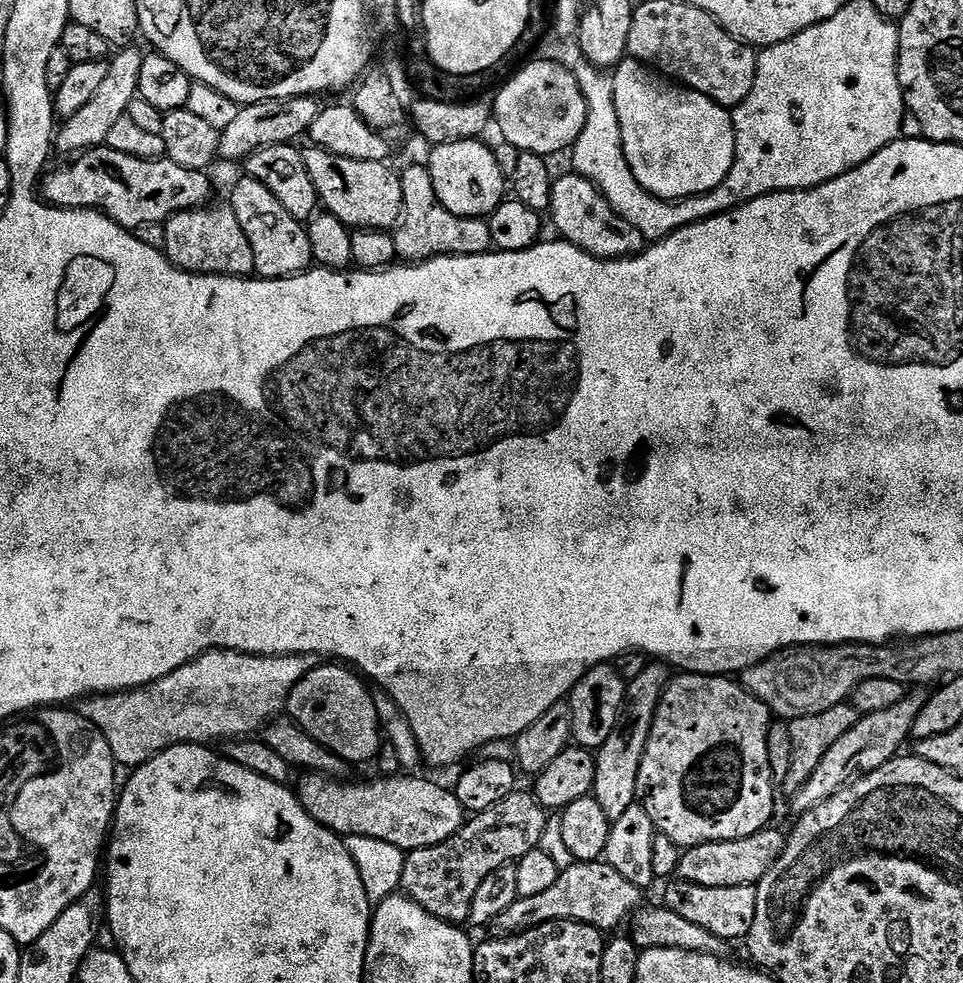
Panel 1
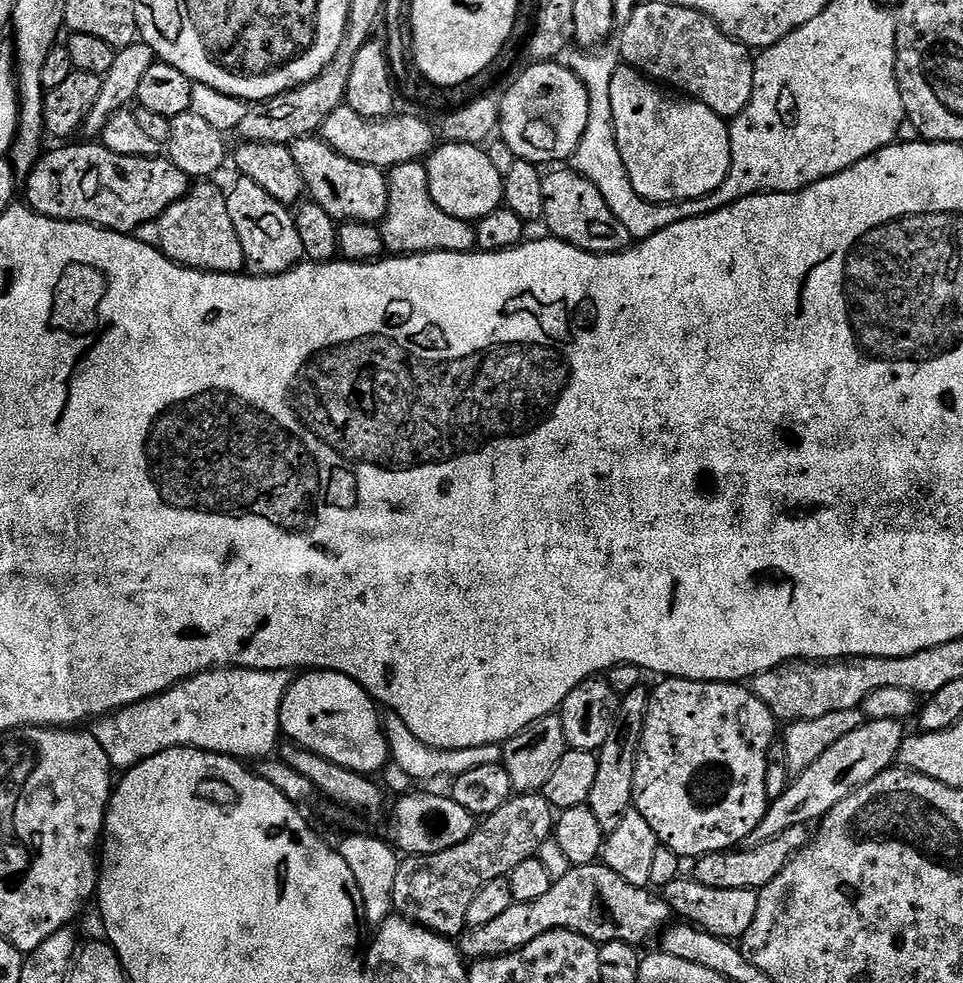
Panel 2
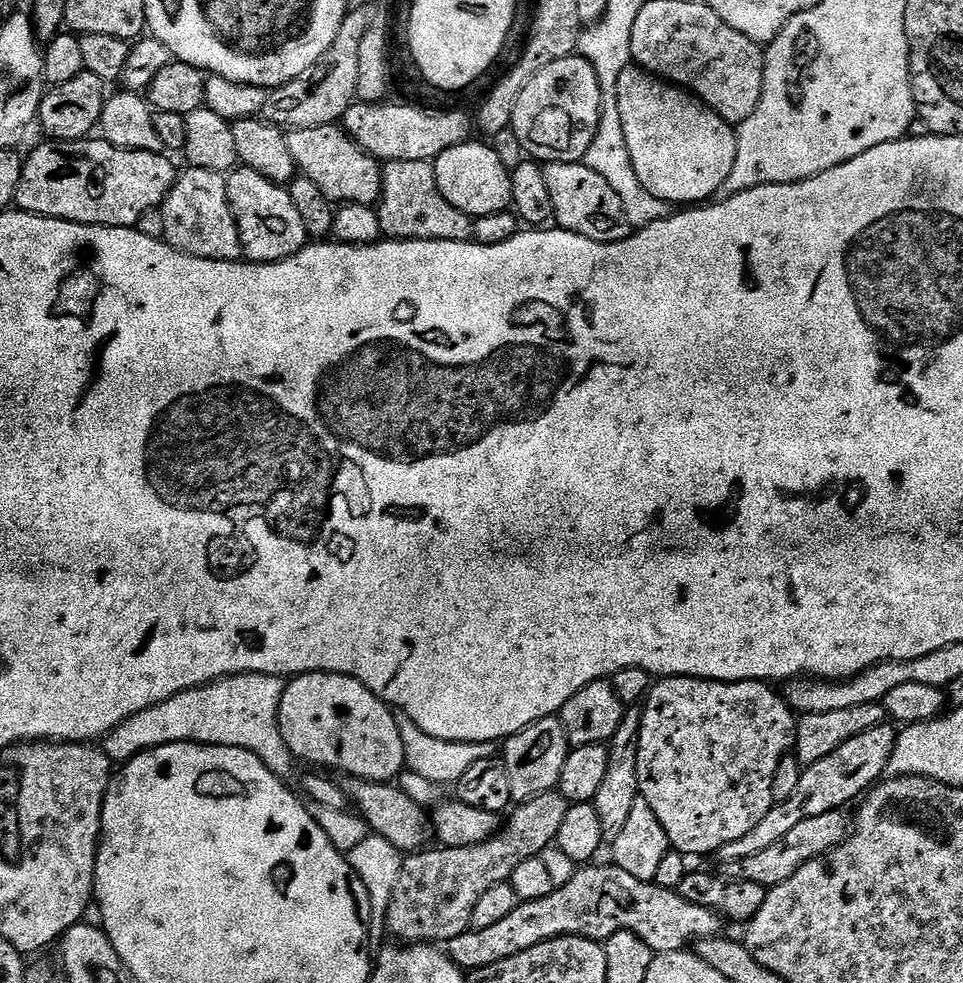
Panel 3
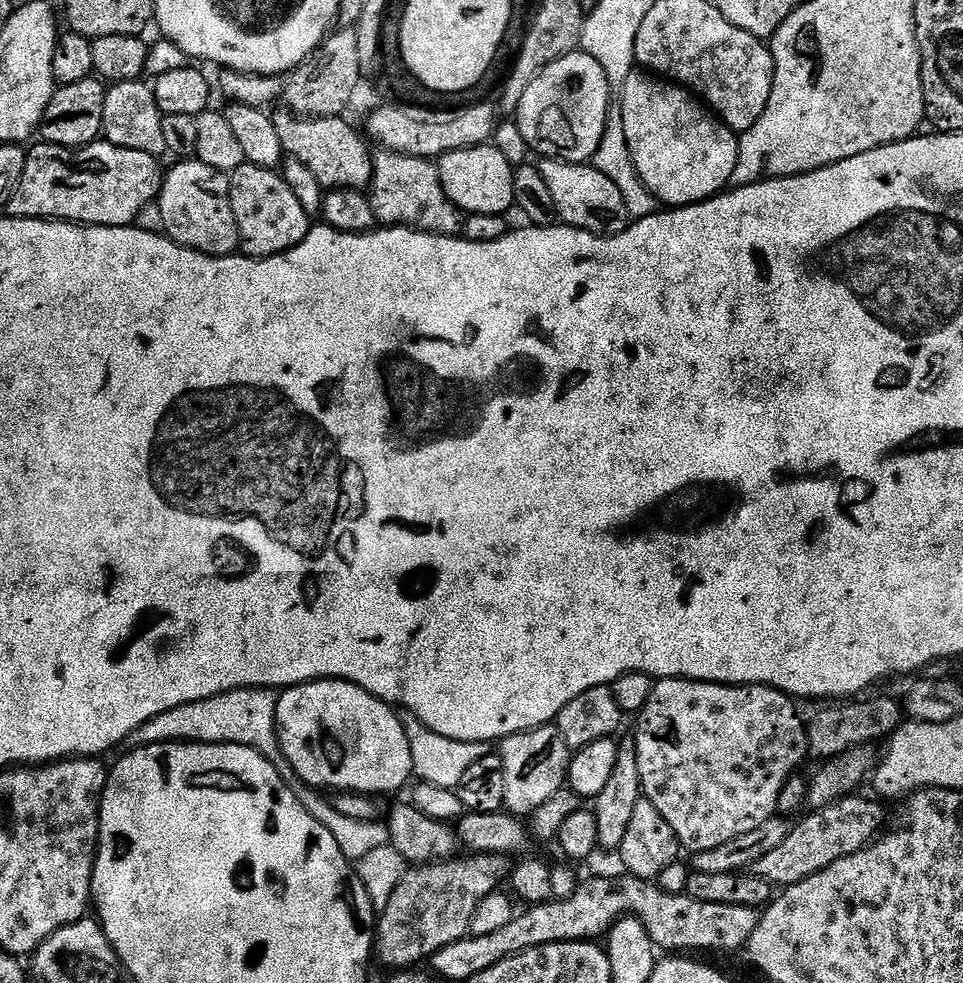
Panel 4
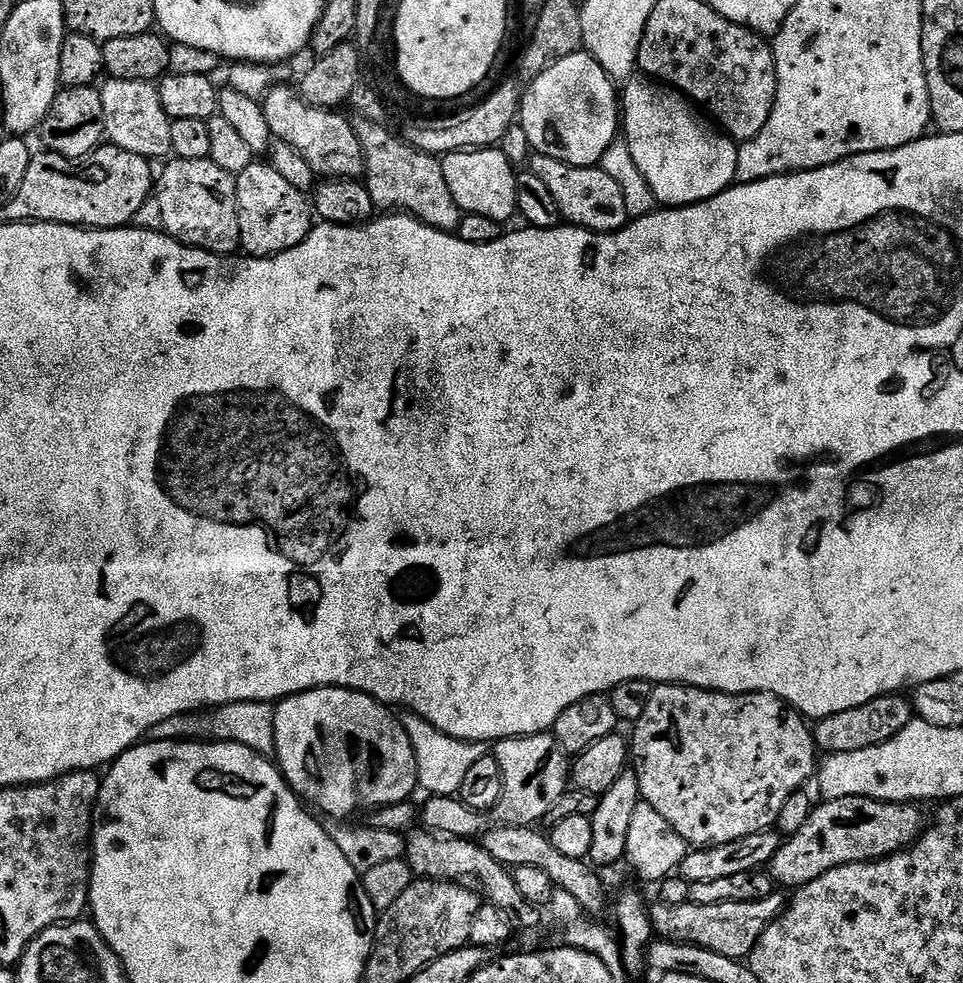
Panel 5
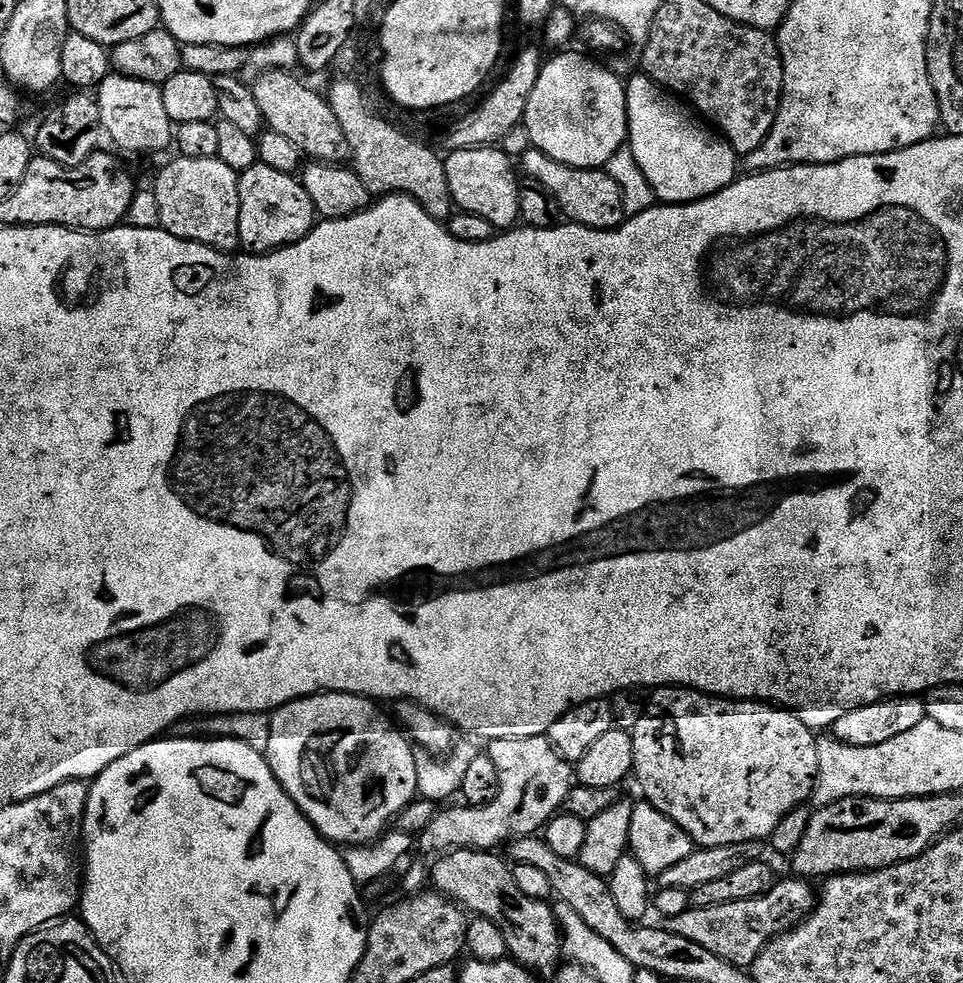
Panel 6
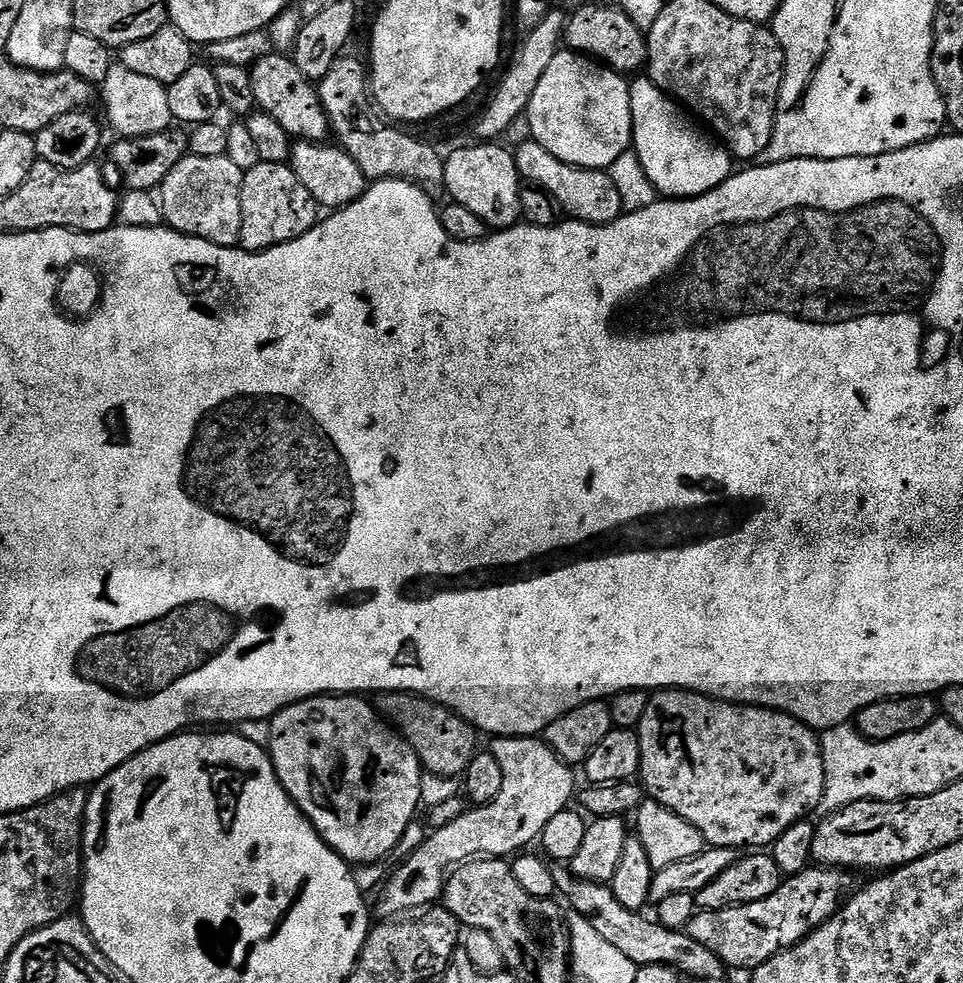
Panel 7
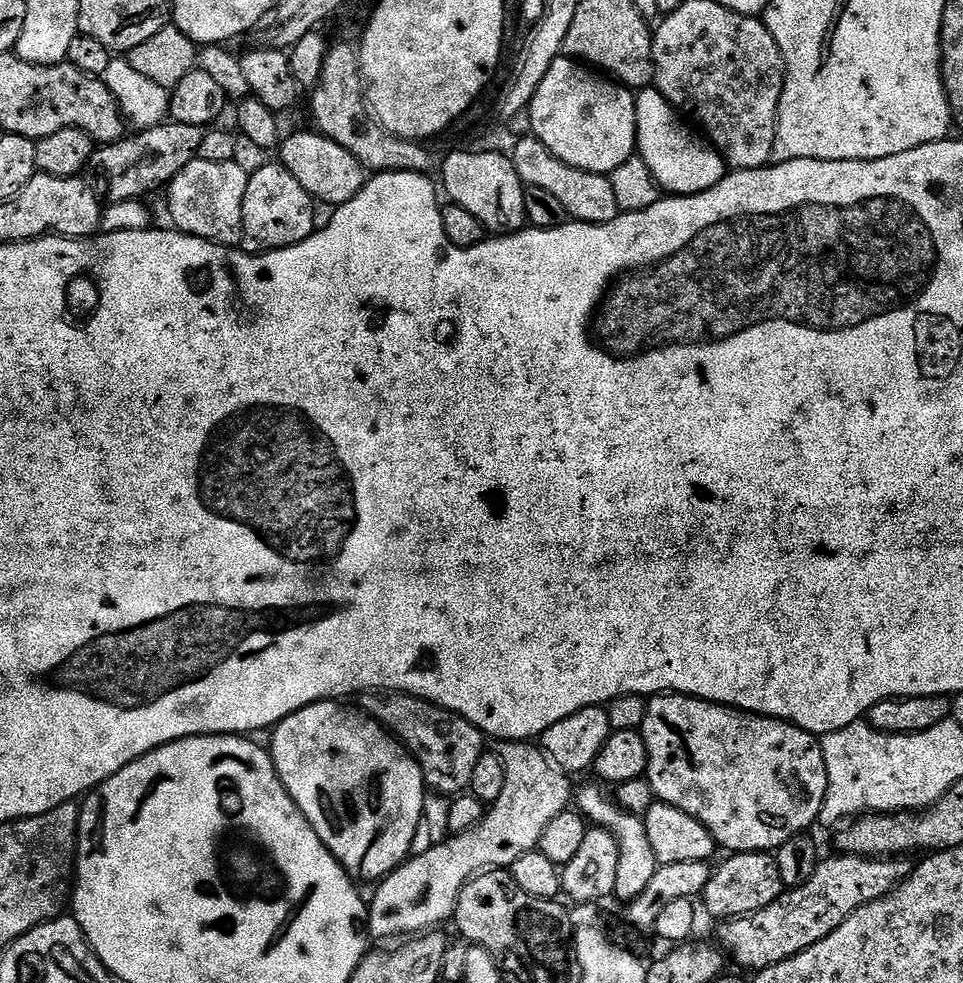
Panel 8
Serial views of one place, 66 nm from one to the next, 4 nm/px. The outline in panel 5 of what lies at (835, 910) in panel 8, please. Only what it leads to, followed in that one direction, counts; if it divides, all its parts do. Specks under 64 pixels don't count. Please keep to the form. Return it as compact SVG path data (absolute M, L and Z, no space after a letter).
M773 891L771 896L754 902L718 902L714 906L701 904L661 904L651 905L652 931L659 939L670 942L686 942L690 946L702 946L702 950L714 950L714 954L723 954L726 958L747 961L754 950L758 938L770 926L772 921L786 907L785 893Z

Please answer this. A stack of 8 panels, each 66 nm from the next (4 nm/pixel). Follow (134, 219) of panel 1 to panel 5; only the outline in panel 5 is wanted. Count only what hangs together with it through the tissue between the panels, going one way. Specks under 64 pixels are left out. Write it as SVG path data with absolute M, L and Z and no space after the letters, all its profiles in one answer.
M108 142L96 148L81 160L67 160L62 154L40 150L33 155L30 170L18 186L18 194L2 210L8 222L47 222L49 224L74 224L82 228L122 228L132 224L134 214L142 202L154 192L154 168L144 156L130 154Z

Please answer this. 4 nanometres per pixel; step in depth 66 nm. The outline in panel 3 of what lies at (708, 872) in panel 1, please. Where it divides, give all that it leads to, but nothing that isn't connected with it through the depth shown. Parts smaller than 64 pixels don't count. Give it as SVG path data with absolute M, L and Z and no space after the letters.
M843 811L830 814L818 814L818 818L806 818L806 822L798 822L782 842L774 842L774 846L741 860L739 864L727 865L729 877L758 882L758 886L770 889L794 878L802 866L811 860L819 860L828 855L832 849L844 843L850 835L850 820L844 817Z

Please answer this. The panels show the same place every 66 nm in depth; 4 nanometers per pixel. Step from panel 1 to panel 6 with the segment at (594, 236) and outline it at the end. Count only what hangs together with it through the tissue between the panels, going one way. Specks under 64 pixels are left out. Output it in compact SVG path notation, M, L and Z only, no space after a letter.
M534 147L529 148L523 156L522 164L525 172L523 175L541 184L571 223L601 230L619 228L624 223L626 217L622 206L622 190L618 190L614 178L610 178L607 171L598 168L571 168L554 162L554 158L542 154Z

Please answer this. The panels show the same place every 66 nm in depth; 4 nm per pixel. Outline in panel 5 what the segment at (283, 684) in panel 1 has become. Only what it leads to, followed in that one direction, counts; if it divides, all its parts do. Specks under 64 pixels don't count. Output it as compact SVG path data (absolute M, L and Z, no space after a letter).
M234 702L233 704L224 704L220 708L201 710L195 714L170 718L166 722L154 726L150 736L153 740L178 740L181 742L196 742L201 738L207 738L212 742L241 744L261 754L272 754L276 751L275 717L276 713L271 703Z

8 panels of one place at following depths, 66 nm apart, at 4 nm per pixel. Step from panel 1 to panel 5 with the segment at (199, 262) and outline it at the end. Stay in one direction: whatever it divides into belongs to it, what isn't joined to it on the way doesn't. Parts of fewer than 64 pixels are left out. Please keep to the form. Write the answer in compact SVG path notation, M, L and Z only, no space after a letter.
M172 158L164 166L154 184L154 198L162 206L163 231L188 248L201 248L219 256L233 255L240 248L236 176L209 159Z

